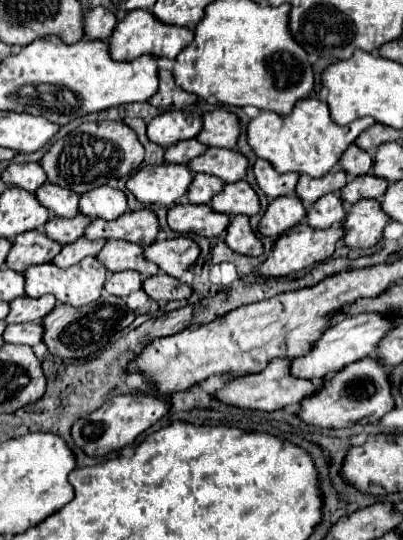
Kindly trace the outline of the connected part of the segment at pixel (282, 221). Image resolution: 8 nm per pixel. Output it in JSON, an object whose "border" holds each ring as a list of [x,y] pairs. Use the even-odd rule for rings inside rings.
{"border":[[[294,195],[278,197],[266,207],[266,211],[258,223],[258,231],[264,237],[276,239],[290,227],[298,225],[304,219],[304,215],[306,215],[306,209],[304,209],[304,205],[300,205],[300,199],[296,199]]]}

